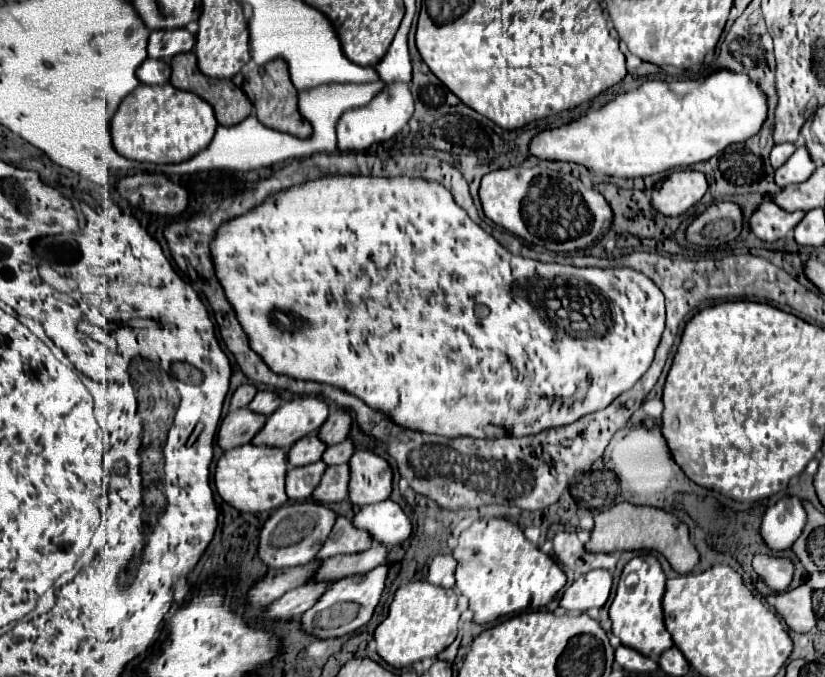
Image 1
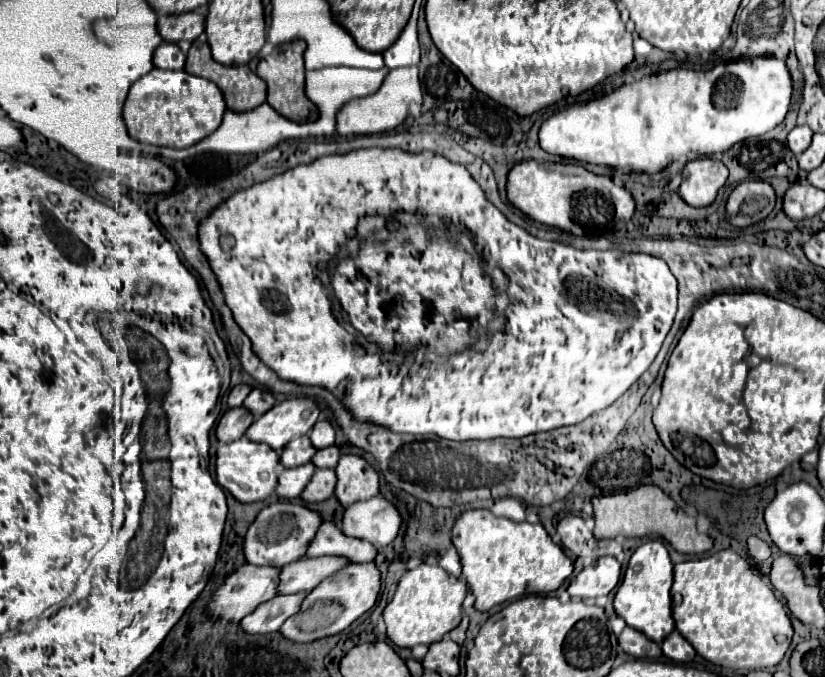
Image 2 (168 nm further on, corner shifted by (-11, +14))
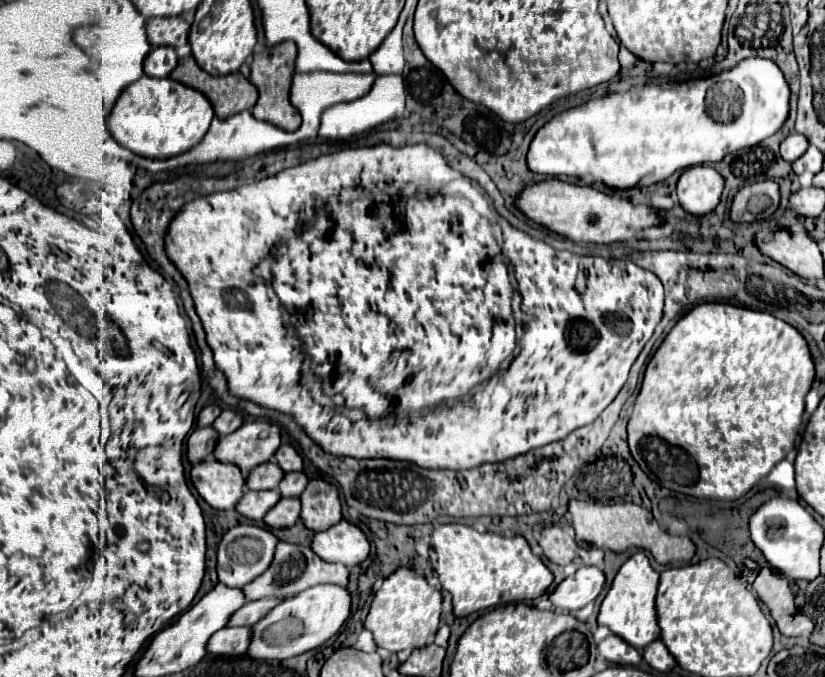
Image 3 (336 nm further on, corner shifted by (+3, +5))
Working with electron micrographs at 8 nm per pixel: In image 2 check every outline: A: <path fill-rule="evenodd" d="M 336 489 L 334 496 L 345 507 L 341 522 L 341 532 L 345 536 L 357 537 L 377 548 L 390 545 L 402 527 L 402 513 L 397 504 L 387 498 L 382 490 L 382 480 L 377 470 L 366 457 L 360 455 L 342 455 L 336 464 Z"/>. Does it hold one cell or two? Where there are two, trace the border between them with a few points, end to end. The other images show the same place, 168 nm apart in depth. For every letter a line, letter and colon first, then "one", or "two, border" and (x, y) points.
A: two, border (382, 492), (364, 500), (359, 500), (345, 508)

